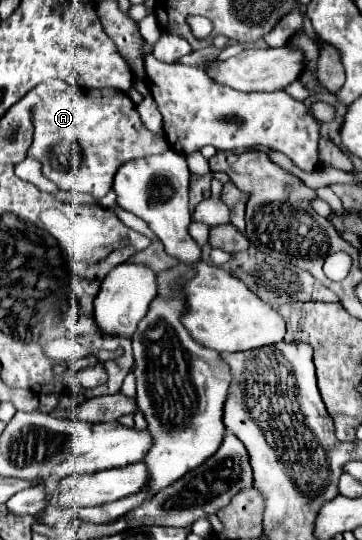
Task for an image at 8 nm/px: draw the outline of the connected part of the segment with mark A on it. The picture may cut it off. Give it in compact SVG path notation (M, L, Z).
M69 88L67 92L59 92L33 110L33 124L35 136L29 146L29 158L41 162L41 172L55 182L59 190L87 192L97 200L111 190L113 174L119 166L135 158L163 154L169 148L167 138L143 126L131 98L113 88Z

